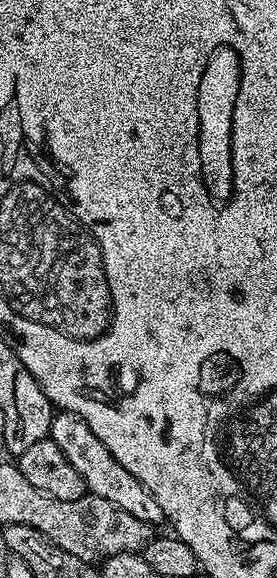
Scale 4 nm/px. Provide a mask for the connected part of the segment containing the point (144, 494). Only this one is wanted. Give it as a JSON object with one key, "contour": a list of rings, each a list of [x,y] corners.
{"contour":[[[58,411],[49,427],[48,439],[53,440],[55,446],[63,450],[63,454],[67,454],[67,462],[71,462],[75,470],[79,470],[79,478],[83,478],[86,489],[92,495],[107,498],[107,502],[115,502],[119,510],[127,510],[127,514],[144,520],[146,524],[160,526],[166,523],[159,502],[155,502],[155,498],[151,498],[145,487],[131,473],[123,470],[119,462],[115,462],[115,454],[111,454],[111,450],[107,450],[107,446],[103,446],[103,442],[95,438],[91,426],[87,426],[83,418],[79,418],[73,412]]]}

